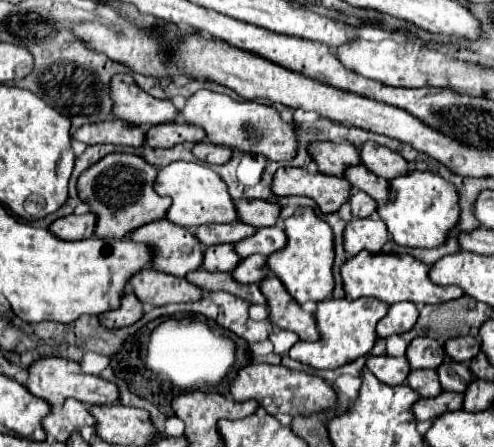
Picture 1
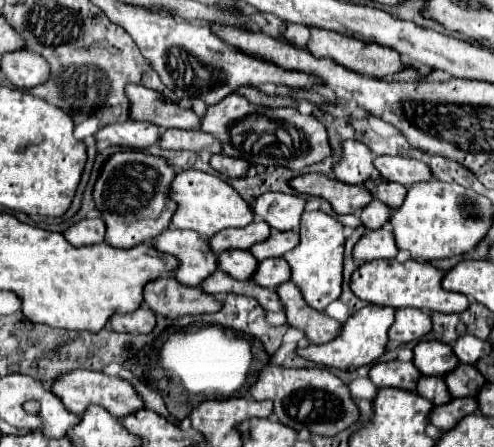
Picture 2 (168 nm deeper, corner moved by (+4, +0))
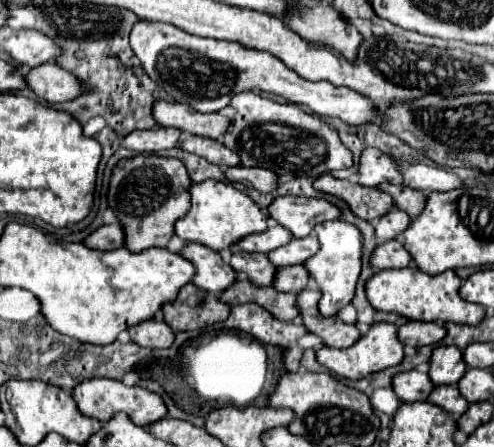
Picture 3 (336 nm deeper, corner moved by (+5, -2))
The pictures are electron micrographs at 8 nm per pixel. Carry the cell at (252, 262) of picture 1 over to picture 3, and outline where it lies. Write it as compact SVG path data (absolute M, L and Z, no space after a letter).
M290 265L290 267L278 267L274 277L274 289L276 291L288 291L288 293L300 293L308 285L310 277L304 273L302 265Z

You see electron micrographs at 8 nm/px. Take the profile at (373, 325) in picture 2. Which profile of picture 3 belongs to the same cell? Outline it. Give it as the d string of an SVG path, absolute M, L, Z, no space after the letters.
M372 323L368 333L362 335L360 341L356 341L352 347L346 347L346 349L322 347L316 351L318 363L328 367L338 377L346 377L346 379L354 379L354 381L366 377L368 373L398 365L402 361L402 357L404 357L404 345L400 345L400 341L396 337L396 325L394 323Z

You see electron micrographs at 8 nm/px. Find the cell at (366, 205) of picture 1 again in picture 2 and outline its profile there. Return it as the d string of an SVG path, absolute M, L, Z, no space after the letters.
M373 199L365 209L361 209L359 217L367 229L379 229L381 225L389 223L389 215L391 215L391 209L385 207L385 203L381 203L379 199Z

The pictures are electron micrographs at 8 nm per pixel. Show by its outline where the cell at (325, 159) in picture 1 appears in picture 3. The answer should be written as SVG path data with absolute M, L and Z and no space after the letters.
M364 149L360 153L358 183L364 187L378 187L384 181L400 183L400 173L394 161L378 149Z

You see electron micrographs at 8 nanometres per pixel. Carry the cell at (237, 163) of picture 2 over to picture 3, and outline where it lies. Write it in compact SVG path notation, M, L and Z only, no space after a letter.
M228 167L224 169L224 175L230 183L242 183L250 189L256 189L256 191L262 191L262 193L268 193L268 191L274 191L276 187L276 175L268 169L260 169L260 167L252 167L252 169L246 169L246 167Z

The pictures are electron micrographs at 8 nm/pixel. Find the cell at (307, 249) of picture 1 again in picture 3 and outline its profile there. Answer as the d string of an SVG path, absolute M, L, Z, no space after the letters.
M324 221L314 227L318 237L320 249L316 255L304 261L304 269L308 271L310 279L314 279L322 291L318 301L318 311L324 317L332 317L340 307L348 305L354 297L354 287L360 275L360 259L362 259L362 237L360 231L344 221Z

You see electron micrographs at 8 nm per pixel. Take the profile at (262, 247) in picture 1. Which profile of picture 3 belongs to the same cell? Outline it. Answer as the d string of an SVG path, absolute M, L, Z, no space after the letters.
M310 233L308 237L302 239L292 239L288 245L274 249L272 253L268 253L268 259L272 265L276 267L286 267L286 265L300 265L304 263L304 259L312 257L316 253L318 245L316 245L316 237Z

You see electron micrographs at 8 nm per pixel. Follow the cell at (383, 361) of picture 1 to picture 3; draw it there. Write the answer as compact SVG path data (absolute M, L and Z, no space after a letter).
M418 369L400 371L392 377L392 389L400 401L426 401L432 387L430 377Z

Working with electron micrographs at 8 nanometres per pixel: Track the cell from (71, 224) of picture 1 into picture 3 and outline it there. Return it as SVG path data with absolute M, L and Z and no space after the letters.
M112 223L112 225L102 225L98 227L94 233L90 233L84 239L84 245L90 249L118 249L122 247L122 229L120 223Z

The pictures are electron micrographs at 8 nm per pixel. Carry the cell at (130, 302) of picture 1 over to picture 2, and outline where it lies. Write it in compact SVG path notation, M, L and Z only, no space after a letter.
M139 307L133 313L127 315L113 315L109 319L113 331L119 333L143 333L149 335L155 329L155 313L149 307Z

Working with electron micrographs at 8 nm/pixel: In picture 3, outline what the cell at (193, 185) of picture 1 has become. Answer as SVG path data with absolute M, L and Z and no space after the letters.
M208 179L202 183L192 183L188 193L192 197L192 207L180 221L176 221L176 235L184 241L200 241L206 247L220 251L224 247L230 247L240 237L260 233L268 227L266 211L260 209L248 195L234 189L226 181Z

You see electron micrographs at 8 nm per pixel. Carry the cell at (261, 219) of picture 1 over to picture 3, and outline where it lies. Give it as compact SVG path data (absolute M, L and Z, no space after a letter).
M276 197L268 215L278 221L284 229L292 233L292 237L306 237L318 223L338 219L340 209L328 203L326 199L308 199L308 197Z

